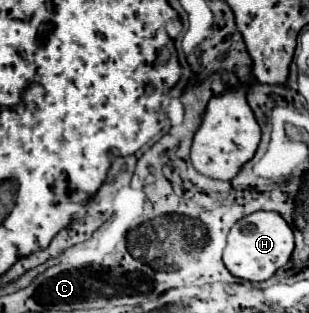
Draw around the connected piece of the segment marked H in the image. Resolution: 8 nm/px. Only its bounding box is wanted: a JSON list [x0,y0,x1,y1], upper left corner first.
[223,212,293,282]

